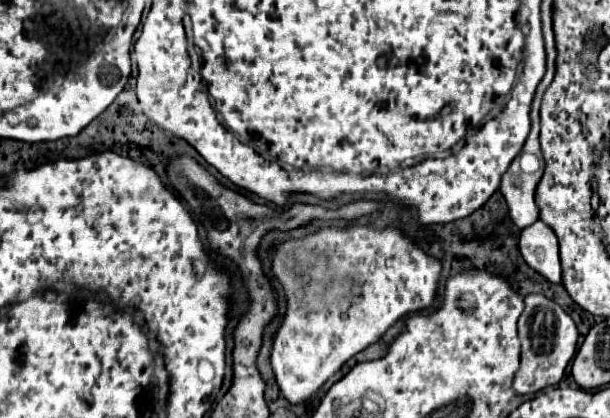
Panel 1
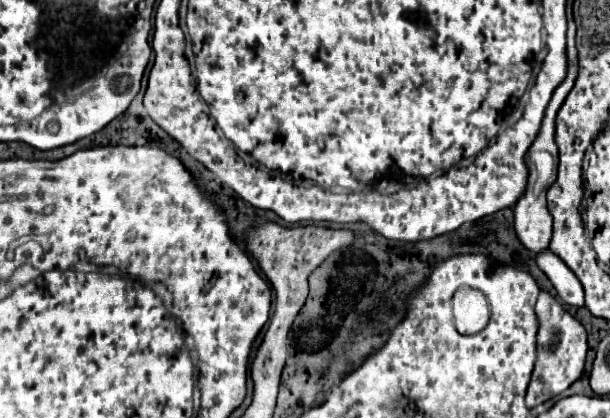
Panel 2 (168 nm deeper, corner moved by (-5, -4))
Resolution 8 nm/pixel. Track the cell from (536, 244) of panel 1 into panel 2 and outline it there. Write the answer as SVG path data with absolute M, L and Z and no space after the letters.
M550 250L542 252L536 256L536 264L538 268L548 276L548 280L552 282L556 294L560 296L560 300L568 306L584 306L584 290L582 284L576 280L576 276L570 272L570 268L560 262L558 256L554 256Z

